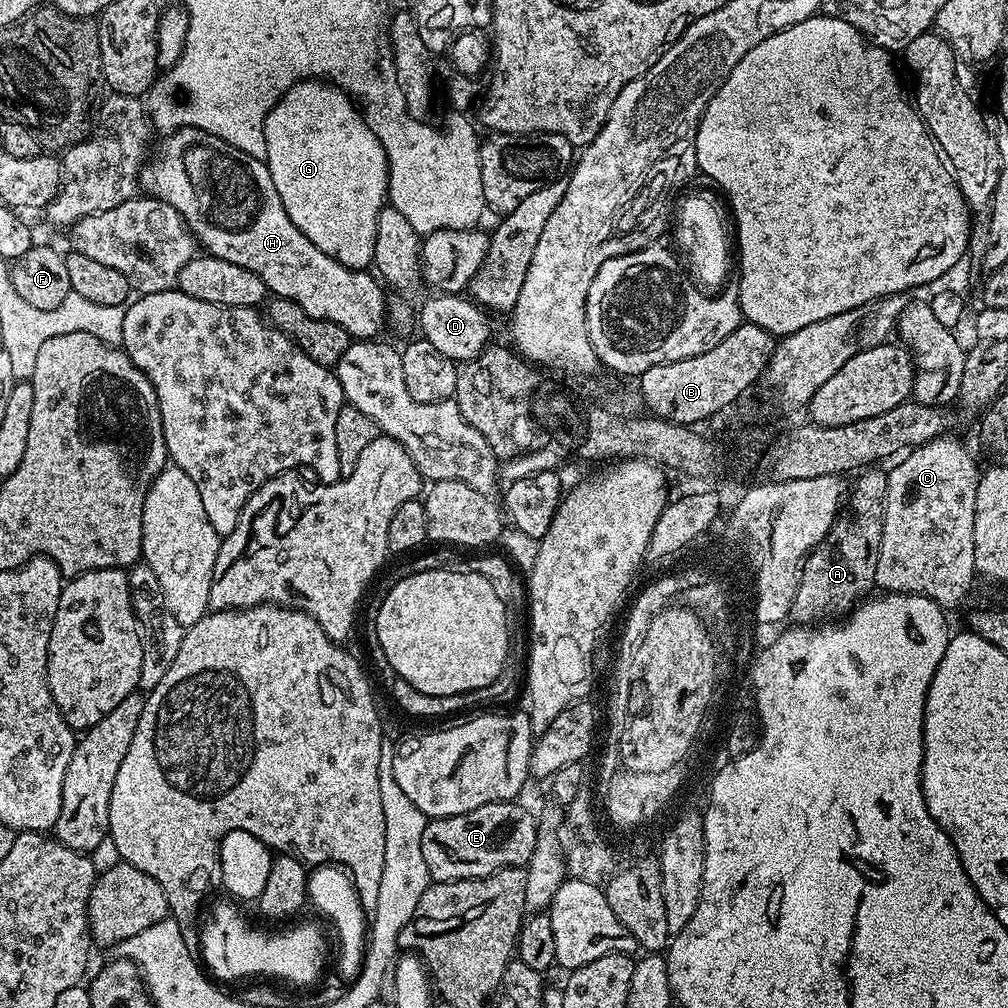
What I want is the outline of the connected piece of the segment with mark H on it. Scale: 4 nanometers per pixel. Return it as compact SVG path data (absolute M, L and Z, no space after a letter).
M177 128L165 136L168 137L161 142L156 157L153 160L151 157L141 168L139 187L147 195L178 210L185 226L195 236L197 245L207 255L234 262L234 266L242 266L250 270L250 274L258 274L273 297L293 300L310 318L337 323L357 341L368 342L379 337L376 335L386 328L385 289L381 281L371 271L347 268L330 258L330 254L322 254L322 250L318 250L318 246L314 246L314 242L310 242L310 238L290 222L290 214L286 214L286 206L282 206L282 198L278 198L274 178L270 178L270 170L264 160L254 158L200 128Z

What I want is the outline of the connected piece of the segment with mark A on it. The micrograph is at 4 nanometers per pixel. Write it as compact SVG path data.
M872 466L857 475L861 476L856 480L856 493L847 497L826 538L813 552L809 552L804 561L804 569L800 571L800 585L794 594L790 613L797 625L808 626L813 622L847 617L871 593L868 591L873 591L879 544L882 542L883 495L888 480L888 472L880 468Z

